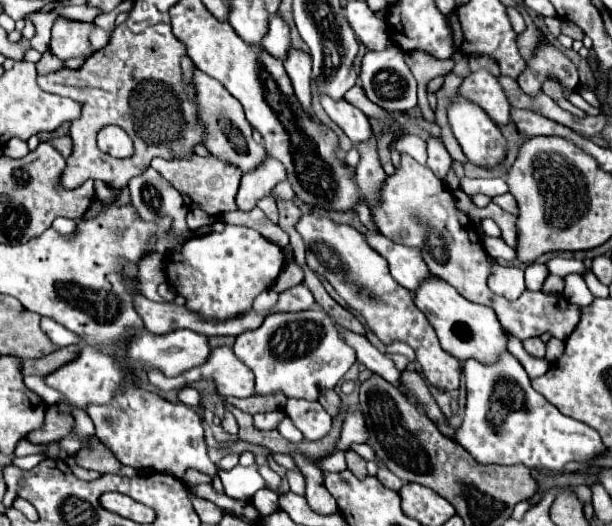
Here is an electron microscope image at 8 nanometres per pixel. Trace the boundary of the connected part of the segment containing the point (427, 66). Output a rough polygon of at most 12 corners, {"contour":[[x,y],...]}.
{"contour":[[405,52],[417,81],[418,107],[436,123],[428,103],[427,82],[451,72],[453,60],[437,60],[429,52]]}

